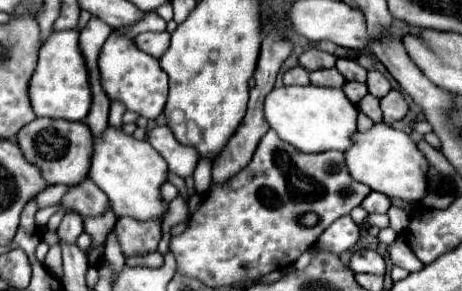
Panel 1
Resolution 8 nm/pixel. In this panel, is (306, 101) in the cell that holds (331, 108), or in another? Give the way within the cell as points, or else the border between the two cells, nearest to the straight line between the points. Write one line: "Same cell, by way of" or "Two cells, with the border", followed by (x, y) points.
Same cell, by way of (318, 107)

